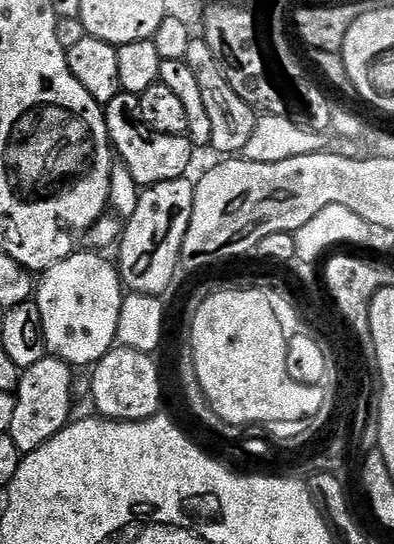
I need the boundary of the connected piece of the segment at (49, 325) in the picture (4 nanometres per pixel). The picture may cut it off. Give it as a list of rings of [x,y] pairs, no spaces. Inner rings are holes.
[[[76,251],[71,256],[61,259],[53,267],[44,269],[39,281],[39,294],[33,297],[41,311],[43,334],[47,340],[47,352],[50,356],[60,357],[66,365],[94,367],[111,349],[116,348],[119,336],[121,307],[125,300],[125,286],[120,278],[118,268],[106,261],[99,251]]]

